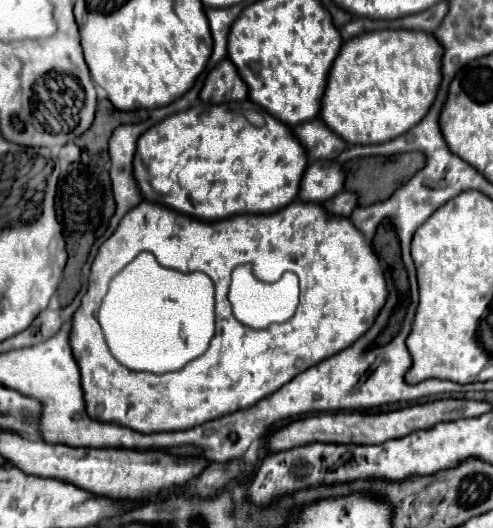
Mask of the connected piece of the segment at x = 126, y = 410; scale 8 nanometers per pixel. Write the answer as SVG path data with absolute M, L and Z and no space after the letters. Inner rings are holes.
M144 200L120 220L116 232L100 246L98 256L94 258L92 264L88 292L82 298L82 304L72 320L70 342L72 342L74 358L82 372L86 410L90 412L90 416L98 420L110 420L134 428L136 432L186 430L204 424L206 420L214 420L224 414L244 410L248 406L254 406L264 396L274 394L278 388L290 382L298 372L304 372L314 364L322 362L324 358L334 356L340 350L354 344L374 324L378 312L386 304L386 298L388 298L388 290L386 290L384 268L376 252L366 242L366 238L362 238L362 232L352 224L350 218L334 216L320 204L292 202L286 208L272 214L242 214L218 222L200 222L192 216L180 214L162 204ZM140 252L154 254L156 260L166 268L176 268L184 272L204 272L214 282L216 332L210 340L208 350L196 360L190 360L178 372L152 374L152 372L134 372L124 368L110 354L102 328L96 320L98 306L102 304L102 298L108 292L110 280L126 264L130 264ZM238 264L252 264L254 274L268 274L268 278L280 278L286 270L292 270L298 276L300 304L296 308L296 314L286 324L272 324L266 330L252 330L246 328L244 324L238 324L238 320L234 320L226 296L226 288L230 286L230 272Z

